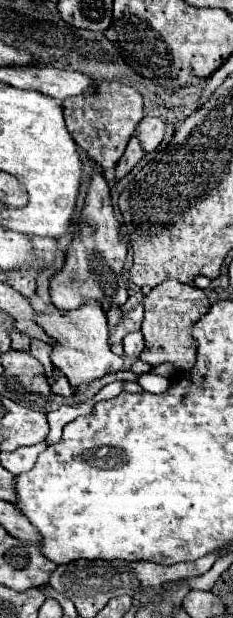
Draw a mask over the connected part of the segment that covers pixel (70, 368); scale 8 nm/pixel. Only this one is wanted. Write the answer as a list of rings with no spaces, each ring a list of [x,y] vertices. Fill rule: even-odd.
[[[89,301],[81,305],[75,311],[59,311],[51,307],[49,313],[35,313],[35,321],[47,331],[49,337],[55,337],[51,361],[53,365],[63,371],[75,391],[87,389],[91,383],[99,381],[101,377],[109,373],[119,373],[125,369],[123,357],[115,355],[109,345],[109,327],[107,327],[107,317],[103,309],[95,303]]]

